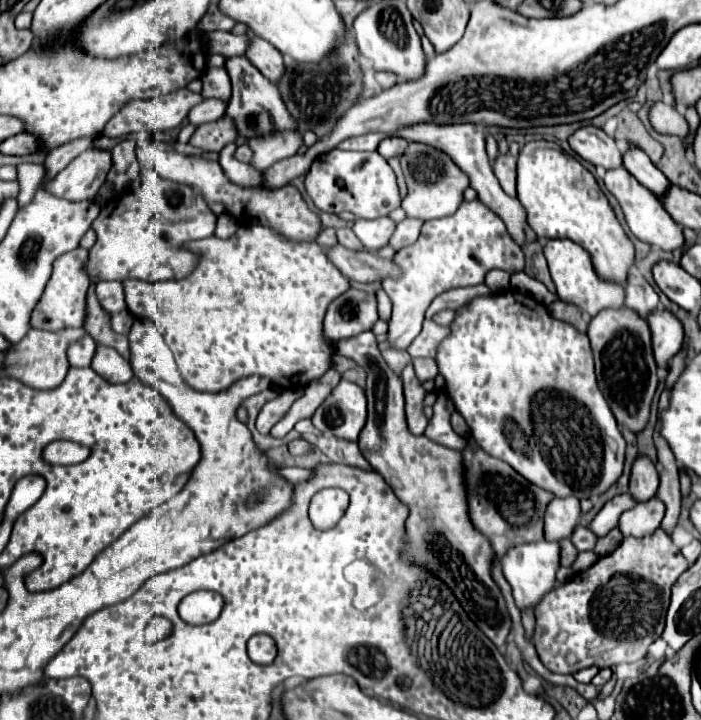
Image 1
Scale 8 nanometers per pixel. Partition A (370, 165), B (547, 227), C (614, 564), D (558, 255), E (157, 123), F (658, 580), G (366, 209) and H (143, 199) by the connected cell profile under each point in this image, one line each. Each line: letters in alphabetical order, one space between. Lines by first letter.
A G
B
C F
D
E
H

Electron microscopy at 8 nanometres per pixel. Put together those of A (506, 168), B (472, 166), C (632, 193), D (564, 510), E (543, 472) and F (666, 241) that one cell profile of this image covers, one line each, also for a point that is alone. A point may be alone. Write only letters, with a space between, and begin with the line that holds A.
A
B
C F
D
E

